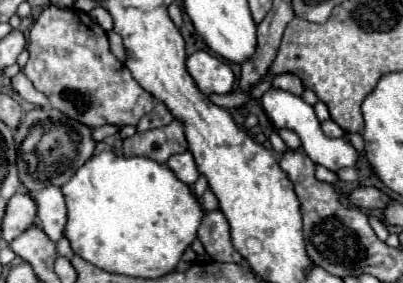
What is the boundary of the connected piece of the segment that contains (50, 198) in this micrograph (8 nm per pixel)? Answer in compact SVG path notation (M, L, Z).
M47 186L43 190L27 190L27 194L35 200L37 204L37 218L43 228L43 232L57 242L63 238L63 228L67 222L67 208L65 208L65 198L61 194L61 188L57 186Z

